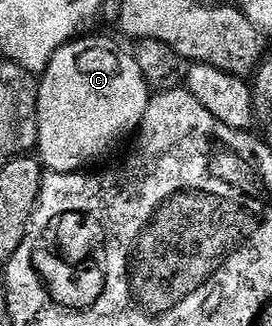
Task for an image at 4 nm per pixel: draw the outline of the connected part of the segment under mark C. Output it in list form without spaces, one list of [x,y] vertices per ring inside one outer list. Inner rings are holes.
[[[85,38],[63,45],[55,58],[51,58],[47,70],[39,80],[39,138],[36,151],[42,165],[51,172],[80,172],[88,169],[92,160],[111,151],[128,132],[133,134],[140,129],[150,99],[149,83],[126,49],[124,52],[121,48],[108,48],[105,44],[89,45]]]

